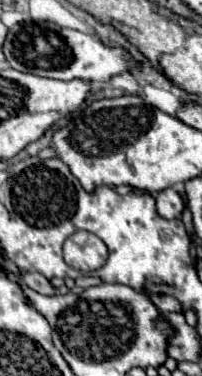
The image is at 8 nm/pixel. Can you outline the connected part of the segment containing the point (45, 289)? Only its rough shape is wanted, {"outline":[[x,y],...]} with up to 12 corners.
{"outline":[[21,271],[21,281],[41,295],[55,295],[57,289],[37,271]]}

